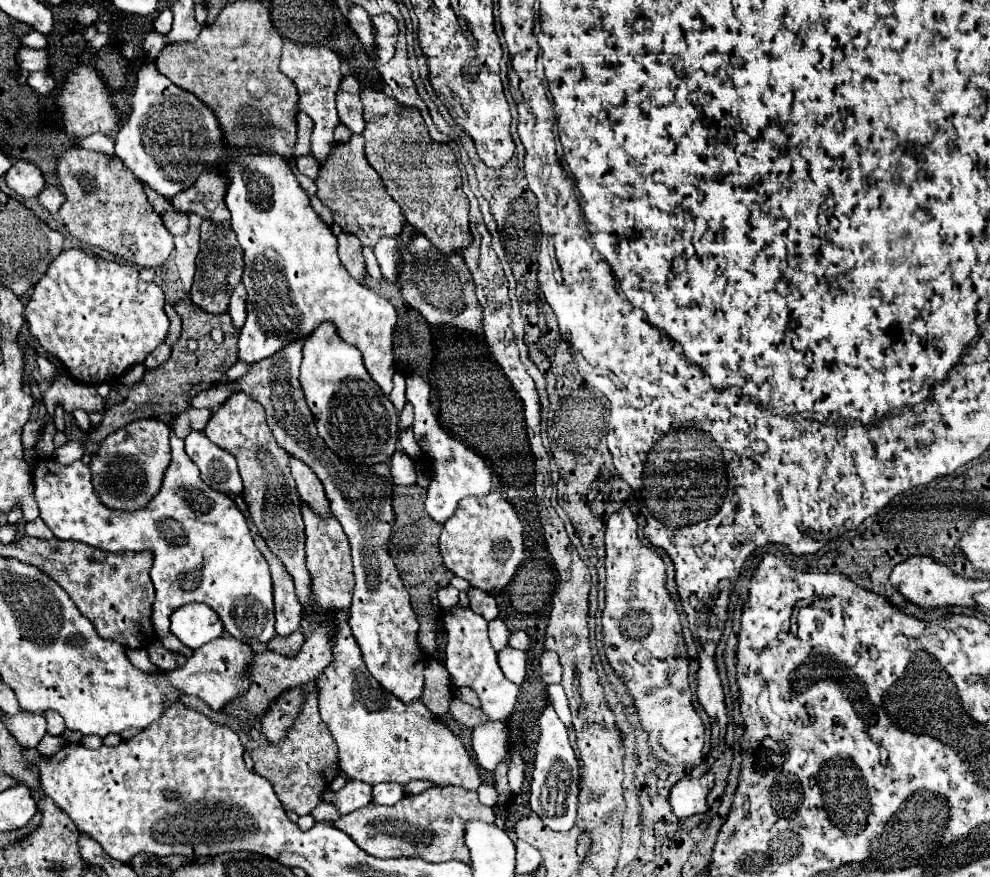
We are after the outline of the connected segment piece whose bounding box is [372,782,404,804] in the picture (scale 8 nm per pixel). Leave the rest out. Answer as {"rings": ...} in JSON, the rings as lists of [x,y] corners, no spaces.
{"rings":[[[388,782],[388,798],[378,798],[378,802],[372,802],[372,804],[396,804],[402,796],[404,796],[402,786]]]}

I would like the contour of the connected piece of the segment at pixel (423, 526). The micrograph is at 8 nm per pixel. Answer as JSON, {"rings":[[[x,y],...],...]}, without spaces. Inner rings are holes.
{"rings":[[[394,486],[392,488],[392,508],[396,514],[396,522],[392,528],[392,536],[390,536],[390,556],[400,572],[400,578],[410,594],[410,604],[412,610],[416,612],[418,624],[420,624],[420,632],[418,632],[418,644],[420,650],[428,656],[436,656],[438,654],[438,644],[436,644],[436,622],[438,616],[442,614],[440,604],[436,602],[436,592],[448,584],[448,580],[454,576],[450,570],[446,570],[446,566],[442,564],[442,556],[438,552],[438,538],[440,538],[440,524],[434,524],[434,520],[430,520],[426,508],[424,508],[424,500],[426,500],[426,488],[418,488],[414,486]]]}

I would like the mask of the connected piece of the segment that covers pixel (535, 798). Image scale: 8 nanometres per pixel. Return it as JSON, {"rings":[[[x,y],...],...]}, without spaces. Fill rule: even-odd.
{"rings":[[[550,704],[542,710],[538,718],[538,728],[540,728],[540,738],[536,742],[534,772],[532,772],[532,784],[530,784],[530,808],[534,812],[552,812],[552,816],[574,812],[578,808],[580,764],[568,742],[566,726]],[[562,748],[566,748],[566,752],[562,752]]]}

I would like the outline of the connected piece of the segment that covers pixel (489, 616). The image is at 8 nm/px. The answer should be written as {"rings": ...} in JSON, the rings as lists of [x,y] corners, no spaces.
{"rings":[[[470,588],[466,594],[468,594],[468,600],[470,600],[470,608],[474,612],[478,612],[480,616],[484,616],[488,622],[498,616],[496,600],[490,594],[486,594],[482,590],[476,590],[476,588]]]}

